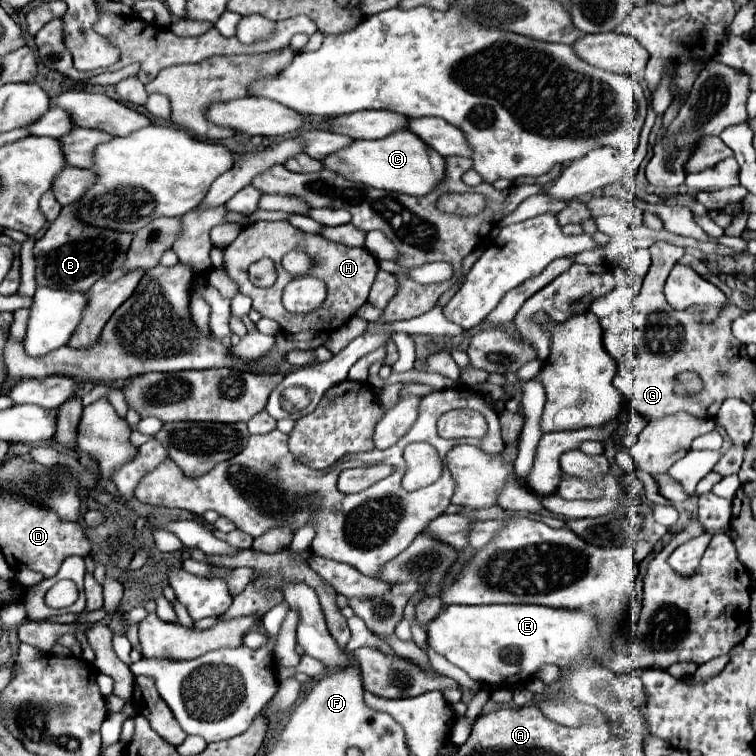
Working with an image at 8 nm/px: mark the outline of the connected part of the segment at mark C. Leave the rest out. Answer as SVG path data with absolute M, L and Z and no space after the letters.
M402 130L382 140L356 140L354 146L338 150L338 154L326 158L324 168L366 186L410 196L426 196L442 184L442 178L446 176L446 158L424 144L414 132Z

